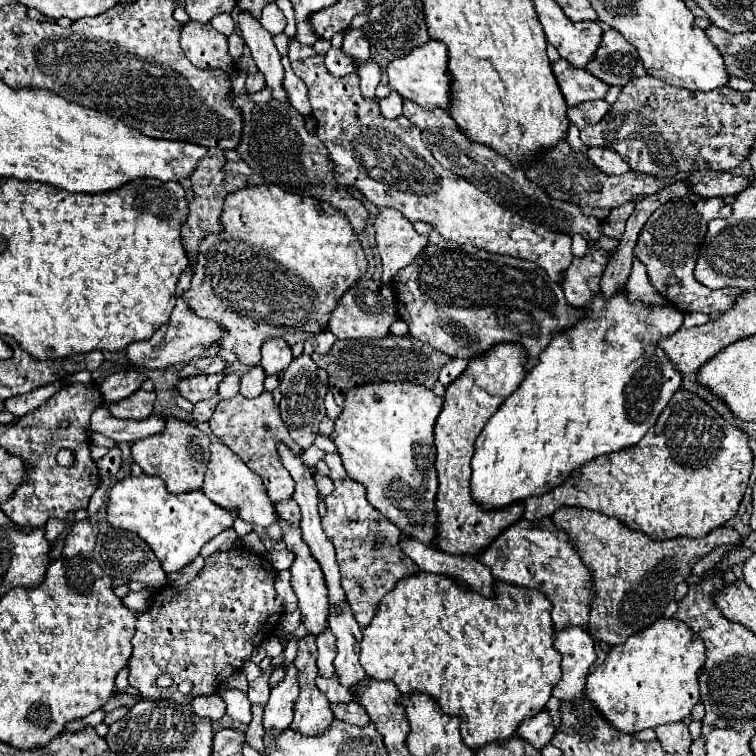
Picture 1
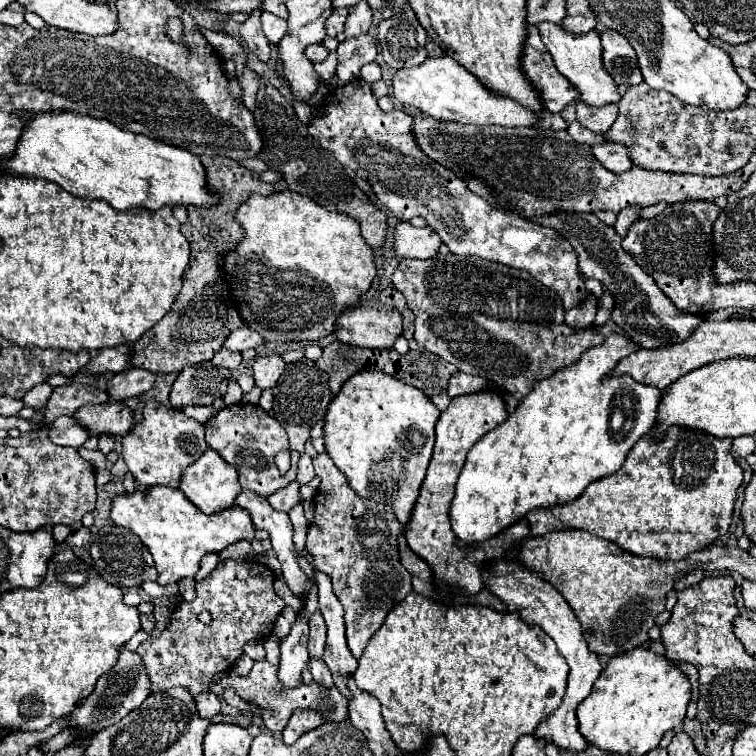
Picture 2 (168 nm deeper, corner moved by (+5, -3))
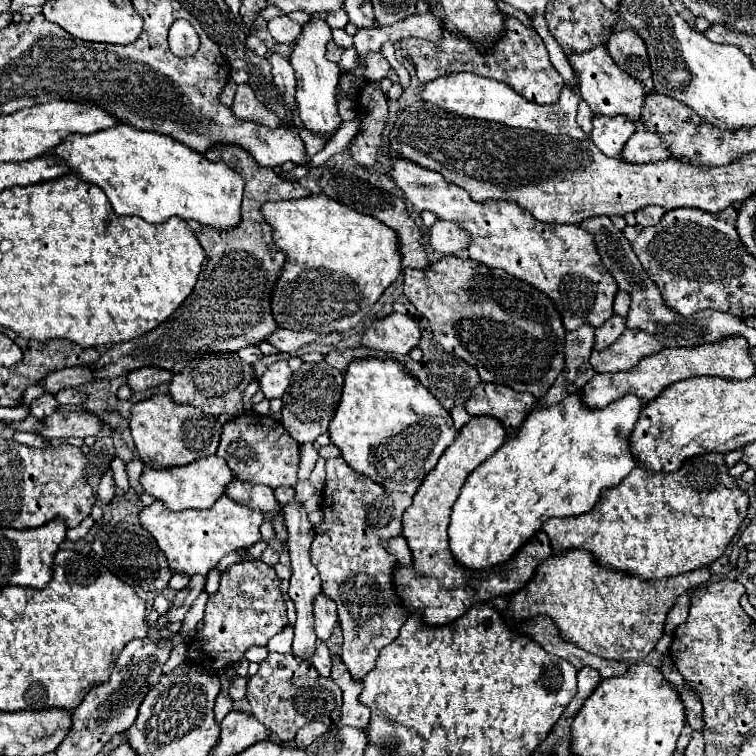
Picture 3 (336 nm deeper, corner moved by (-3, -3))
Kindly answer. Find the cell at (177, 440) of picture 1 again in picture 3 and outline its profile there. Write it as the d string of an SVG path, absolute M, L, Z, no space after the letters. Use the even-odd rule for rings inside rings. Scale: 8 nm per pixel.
M156 394L132 406L130 432L132 432L134 446L140 460L146 466L162 470L162 468L172 468L172 466L184 466L198 458L216 454L222 424L218 422L216 416L204 414L202 410L194 406L180 406L166 394ZM170 430L178 430L180 436L172 438Z

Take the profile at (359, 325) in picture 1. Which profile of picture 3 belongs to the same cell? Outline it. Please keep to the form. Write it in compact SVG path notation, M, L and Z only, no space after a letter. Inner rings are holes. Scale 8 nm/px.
M398 312L374 320L372 326L362 334L362 346L382 350L386 354L408 354L414 346L418 346L418 340L418 322Z

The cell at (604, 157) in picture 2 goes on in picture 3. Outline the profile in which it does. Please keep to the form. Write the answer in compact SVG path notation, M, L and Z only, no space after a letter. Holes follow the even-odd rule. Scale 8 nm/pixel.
M642 126L636 128L634 136L626 142L626 148L622 148L622 152L620 152L620 160L628 162L628 164L658 162L658 160L666 160L668 156L670 154L664 148L662 140L654 132L648 132Z

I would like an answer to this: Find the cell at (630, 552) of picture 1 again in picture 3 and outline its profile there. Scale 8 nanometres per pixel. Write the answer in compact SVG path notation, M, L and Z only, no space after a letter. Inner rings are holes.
M572 548L548 556L536 568L534 578L520 592L512 594L510 616L514 620L526 620L536 614L550 616L560 632L586 652L632 664L646 658L656 646L664 632L666 614L676 598L688 588L706 584L708 578L710 568L702 566L672 578L642 580L598 564L588 550Z

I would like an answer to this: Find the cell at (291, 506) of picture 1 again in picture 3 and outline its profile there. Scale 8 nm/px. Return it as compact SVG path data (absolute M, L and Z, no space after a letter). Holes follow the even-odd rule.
M280 486L280 488L276 488L274 492L276 492L276 500L280 502L280 506L290 504L290 500L294 500L294 496L296 496L294 488L288 488L288 486Z

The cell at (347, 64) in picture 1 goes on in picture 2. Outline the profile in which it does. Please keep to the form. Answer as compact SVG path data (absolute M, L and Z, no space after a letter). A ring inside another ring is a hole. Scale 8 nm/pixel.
M370 34L346 38L338 46L338 68L336 68L336 76L332 78L332 86L340 88L350 80L358 78L360 68L376 60L376 54L378 54L376 48L378 48L378 42Z

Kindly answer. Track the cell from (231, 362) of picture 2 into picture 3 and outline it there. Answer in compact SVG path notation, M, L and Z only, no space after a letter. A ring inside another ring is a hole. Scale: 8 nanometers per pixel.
M246 346L246 348L242 348L242 350L238 352L238 356L240 356L246 364L254 364L256 360L262 358L262 352L258 350L258 346Z

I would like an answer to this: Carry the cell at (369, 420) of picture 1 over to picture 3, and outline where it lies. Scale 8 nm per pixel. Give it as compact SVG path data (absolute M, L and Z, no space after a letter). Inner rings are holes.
M364 358L352 362L344 374L342 400L336 410L336 416L328 424L328 434L332 444L340 448L342 458L354 472L368 476L388 492L396 490L414 496L422 480L436 466L446 446L454 440L456 430L452 426L450 412L442 408L442 404L420 384L420 380L410 376L400 362Z

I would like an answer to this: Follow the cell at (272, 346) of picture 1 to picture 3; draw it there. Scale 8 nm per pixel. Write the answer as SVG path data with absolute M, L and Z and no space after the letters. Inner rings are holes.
M278 360L274 364L270 364L266 368L266 372L260 378L260 390L264 392L264 396L268 400L272 398L280 398L284 394L284 390L288 388L292 378L292 370L288 366L286 360Z

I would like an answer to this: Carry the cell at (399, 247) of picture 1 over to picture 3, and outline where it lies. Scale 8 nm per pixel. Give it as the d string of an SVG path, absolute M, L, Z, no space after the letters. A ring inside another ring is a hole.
M436 222L428 232L428 244L440 254L458 254L470 242L470 236L454 222Z

